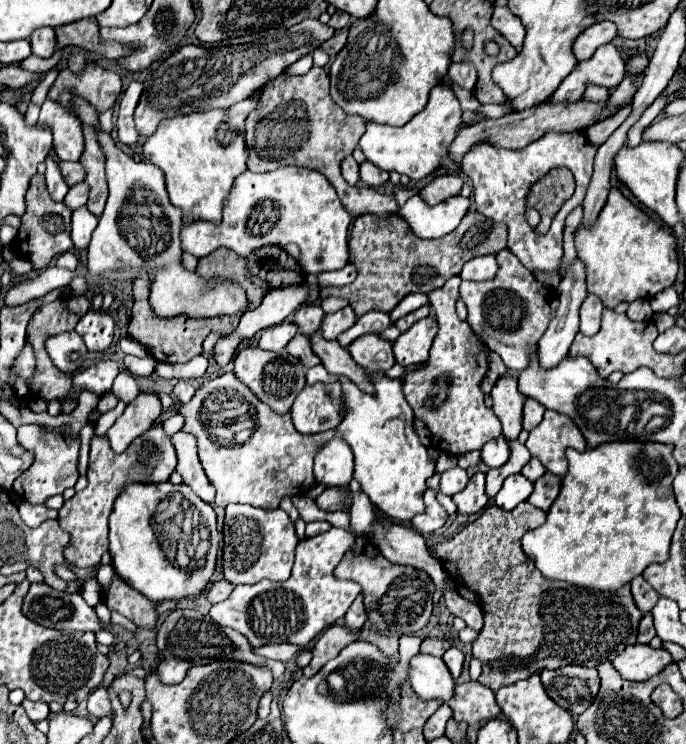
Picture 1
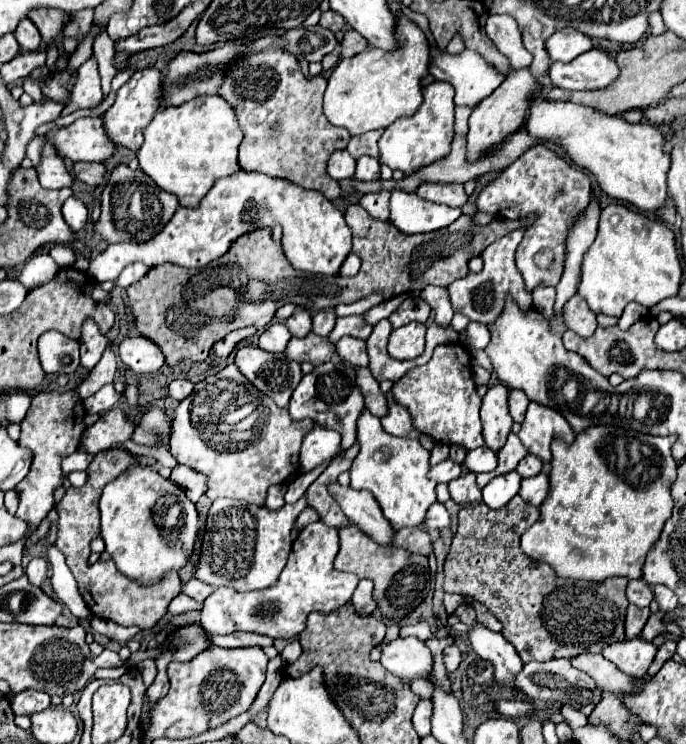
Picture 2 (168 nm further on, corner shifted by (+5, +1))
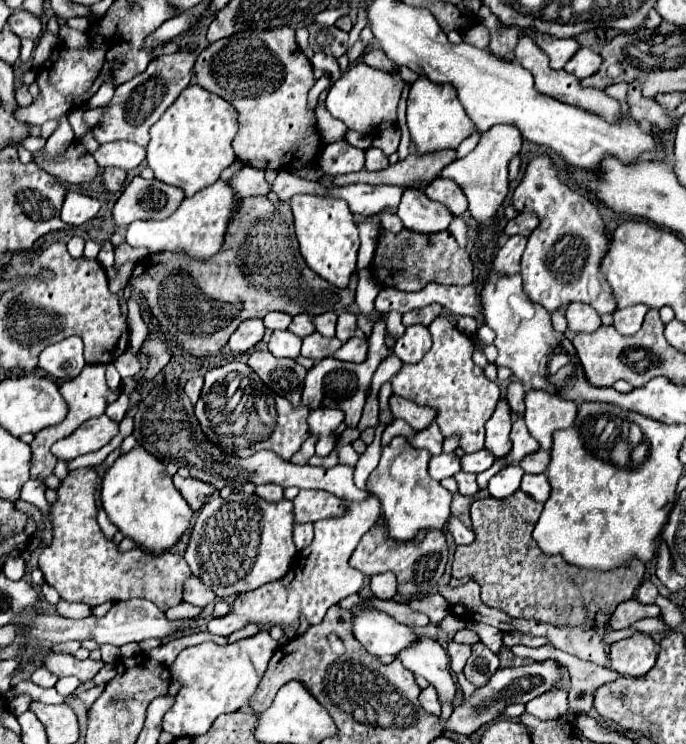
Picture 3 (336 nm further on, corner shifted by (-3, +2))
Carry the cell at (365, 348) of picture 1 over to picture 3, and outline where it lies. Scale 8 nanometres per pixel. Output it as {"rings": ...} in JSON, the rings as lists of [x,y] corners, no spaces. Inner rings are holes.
{"rings":[[[350,338],[334,354],[334,358],[336,360],[344,360],[344,362],[364,362],[366,354],[368,354],[368,342],[362,340],[362,338]]]}

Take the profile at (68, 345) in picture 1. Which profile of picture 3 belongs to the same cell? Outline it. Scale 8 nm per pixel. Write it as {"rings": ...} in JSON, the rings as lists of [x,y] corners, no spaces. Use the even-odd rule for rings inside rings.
{"rings":[[[78,336],[50,344],[40,352],[38,368],[56,380],[70,380],[84,368],[82,340]]]}

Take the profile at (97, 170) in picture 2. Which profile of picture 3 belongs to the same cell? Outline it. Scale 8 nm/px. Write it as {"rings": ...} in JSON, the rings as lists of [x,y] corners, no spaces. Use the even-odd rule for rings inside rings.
{"rings":[[[106,168],[102,172],[102,178],[104,178],[104,186],[110,192],[118,192],[124,186],[124,182],[126,182],[126,172],[118,170],[118,168]]]}

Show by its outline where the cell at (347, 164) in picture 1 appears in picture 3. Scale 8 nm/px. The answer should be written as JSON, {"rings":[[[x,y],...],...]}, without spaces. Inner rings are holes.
{"rings":[[[344,140],[326,144],[324,150],[320,150],[318,166],[330,176],[358,172],[364,168],[364,150],[358,150]]]}

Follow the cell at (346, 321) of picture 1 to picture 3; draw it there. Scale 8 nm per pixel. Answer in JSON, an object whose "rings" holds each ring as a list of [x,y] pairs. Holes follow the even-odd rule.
{"rings":[[[324,312],[320,316],[314,316],[312,324],[316,326],[316,332],[320,332],[322,336],[334,336],[334,332],[336,332],[336,318],[338,318],[336,312]]]}

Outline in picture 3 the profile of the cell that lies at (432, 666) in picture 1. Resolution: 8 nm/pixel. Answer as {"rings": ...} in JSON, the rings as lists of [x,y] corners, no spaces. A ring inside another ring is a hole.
{"rings":[[[364,606],[354,612],[352,634],[374,656],[396,656],[416,640],[412,628],[396,622],[392,616],[380,610]]]}

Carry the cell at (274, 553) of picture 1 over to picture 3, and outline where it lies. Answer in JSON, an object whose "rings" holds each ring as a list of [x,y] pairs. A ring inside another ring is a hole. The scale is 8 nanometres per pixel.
{"rings":[[[230,494],[228,498],[214,496],[202,506],[196,524],[190,530],[184,560],[188,562],[192,574],[198,576],[220,598],[252,592],[262,584],[280,580],[280,576],[284,576],[290,570],[292,560],[296,556],[296,546],[292,542],[292,528],[294,528],[294,514],[290,500],[266,502],[256,494]]]}

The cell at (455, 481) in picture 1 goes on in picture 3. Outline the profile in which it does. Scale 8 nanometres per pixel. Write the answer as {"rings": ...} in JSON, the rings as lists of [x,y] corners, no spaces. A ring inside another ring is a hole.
{"rings":[[[444,452],[438,456],[432,456],[428,464],[428,472],[434,480],[454,476],[456,472],[460,472],[460,458],[456,454],[444,454]]]}

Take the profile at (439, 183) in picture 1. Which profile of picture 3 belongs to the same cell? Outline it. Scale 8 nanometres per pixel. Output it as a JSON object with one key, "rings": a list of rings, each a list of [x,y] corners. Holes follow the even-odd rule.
{"rings":[[[436,178],[434,182],[430,182],[426,188],[424,188],[424,194],[430,198],[430,200],[436,200],[440,204],[444,204],[454,216],[460,216],[466,212],[468,208],[468,202],[466,202],[466,196],[462,192],[462,188],[452,182],[452,180],[444,180],[444,178]]]}

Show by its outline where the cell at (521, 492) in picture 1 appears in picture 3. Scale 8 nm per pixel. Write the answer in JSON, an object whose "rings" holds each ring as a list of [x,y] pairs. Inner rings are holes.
{"rings":[[[510,464],[504,466],[496,476],[490,478],[488,482],[488,492],[494,498],[506,498],[510,494],[514,494],[520,486],[520,480],[524,476],[524,470],[518,464]]]}

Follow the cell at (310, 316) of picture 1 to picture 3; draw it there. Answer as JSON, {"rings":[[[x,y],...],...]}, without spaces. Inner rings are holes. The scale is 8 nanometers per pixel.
{"rings":[[[298,314],[298,316],[294,316],[292,322],[290,322],[290,326],[288,326],[288,330],[290,330],[292,334],[300,336],[300,338],[306,338],[306,336],[310,336],[310,334],[314,332],[312,318],[310,318],[308,314]]]}

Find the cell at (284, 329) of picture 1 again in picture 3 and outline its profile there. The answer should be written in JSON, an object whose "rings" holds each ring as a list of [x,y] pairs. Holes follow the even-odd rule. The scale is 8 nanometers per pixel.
{"rings":[[[288,330],[272,332],[272,338],[268,342],[268,350],[278,358],[298,358],[300,346],[302,346],[302,338],[294,336]]]}

